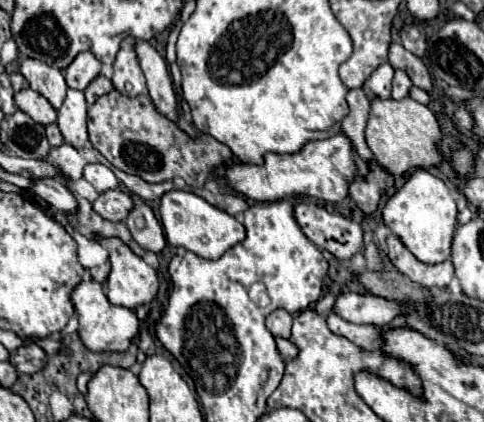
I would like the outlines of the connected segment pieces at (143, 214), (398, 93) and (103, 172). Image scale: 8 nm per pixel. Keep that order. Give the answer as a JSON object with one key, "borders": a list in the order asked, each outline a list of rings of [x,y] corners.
{"borders":[[[[139,203],[133,207],[133,211],[127,217],[127,227],[131,231],[131,237],[145,251],[153,251],[153,253],[163,251],[163,247],[165,247],[163,227],[147,203]]],[[[395,69],[395,77],[393,77],[393,99],[403,99],[403,97],[407,97],[411,85],[413,85],[413,83],[411,83],[411,79],[407,77],[407,73],[401,71],[401,69]]],[[[93,163],[93,165],[87,165],[85,167],[85,173],[83,177],[93,185],[93,189],[97,193],[105,193],[109,189],[117,189],[119,187],[119,181],[117,177],[113,175],[113,171],[101,163]]]]}

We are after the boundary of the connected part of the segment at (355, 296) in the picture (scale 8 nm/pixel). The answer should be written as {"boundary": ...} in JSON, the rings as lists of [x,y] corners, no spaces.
{"boundary":[[[343,293],[337,297],[333,311],[351,323],[385,327],[401,315],[401,303],[393,303],[391,299],[377,299],[377,295],[369,293]]]}

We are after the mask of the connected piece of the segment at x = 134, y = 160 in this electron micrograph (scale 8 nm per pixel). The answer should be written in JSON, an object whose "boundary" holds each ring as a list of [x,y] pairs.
{"boundary":[[[109,91],[97,97],[95,105],[87,109],[87,129],[91,145],[117,169],[139,175],[149,183],[171,181],[173,177],[185,179],[191,187],[203,187],[209,171],[221,167],[233,157],[227,145],[201,133],[199,139],[187,137],[177,123],[169,121],[155,111],[147,95],[125,97],[119,91]]]}

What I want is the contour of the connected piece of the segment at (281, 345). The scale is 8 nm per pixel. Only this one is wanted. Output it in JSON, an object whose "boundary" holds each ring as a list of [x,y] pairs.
{"boundary":[[[275,337],[275,341],[277,341],[277,351],[279,351],[279,355],[281,355],[285,361],[289,361],[289,359],[295,359],[295,357],[297,357],[297,347],[295,347],[289,339]]]}

